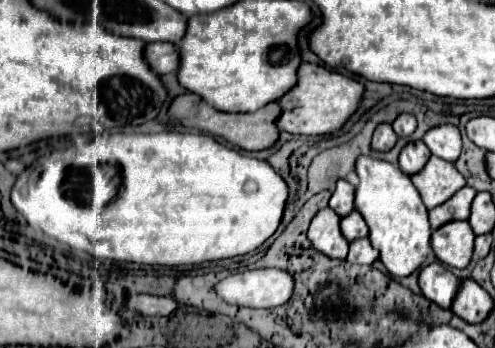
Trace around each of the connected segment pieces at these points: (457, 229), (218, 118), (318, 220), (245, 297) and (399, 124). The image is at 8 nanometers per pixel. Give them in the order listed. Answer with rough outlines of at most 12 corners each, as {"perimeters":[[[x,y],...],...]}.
{"perimeters":[[[446,222],[432,232],[440,262],[466,268],[476,234],[468,222]],[[196,94],[176,96],[170,116],[242,150],[278,138],[278,102],[256,112],[206,108]],[[322,208],[308,228],[312,246],[346,258],[348,240],[340,216]],[[260,268],[214,284],[230,306],[274,308],[292,296],[288,272]],[[400,114],[392,128],[398,136],[416,130],[414,114]]]}

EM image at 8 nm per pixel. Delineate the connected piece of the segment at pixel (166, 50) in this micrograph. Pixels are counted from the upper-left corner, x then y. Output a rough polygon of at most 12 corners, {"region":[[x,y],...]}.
{"region":[[148,42],[146,64],[156,74],[178,68],[170,42]]}

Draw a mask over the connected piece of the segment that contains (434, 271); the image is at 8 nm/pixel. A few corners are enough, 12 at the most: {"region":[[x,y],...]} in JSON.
{"region":[[438,262],[418,274],[422,294],[450,308],[460,278]]}

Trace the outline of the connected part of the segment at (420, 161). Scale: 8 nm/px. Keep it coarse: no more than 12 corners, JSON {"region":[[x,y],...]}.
{"region":[[408,142],[400,152],[406,174],[422,170],[430,158],[424,142]]}

